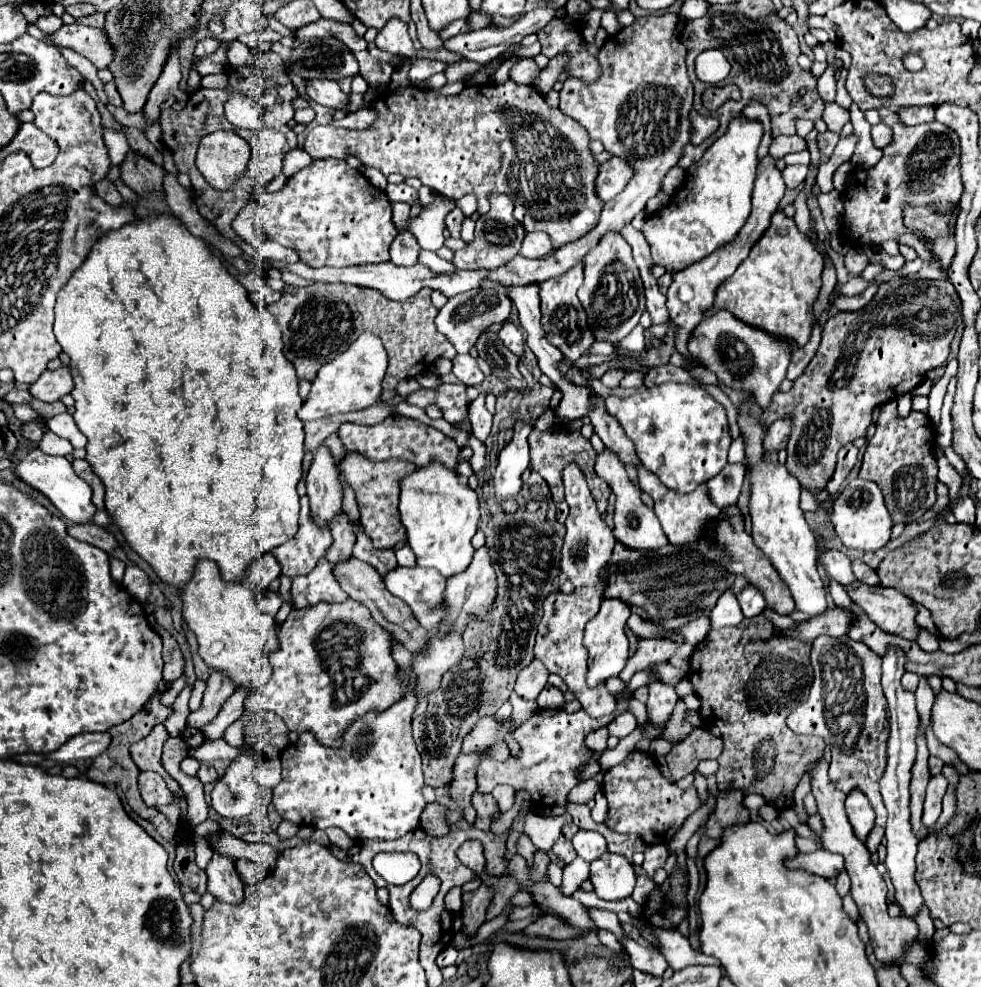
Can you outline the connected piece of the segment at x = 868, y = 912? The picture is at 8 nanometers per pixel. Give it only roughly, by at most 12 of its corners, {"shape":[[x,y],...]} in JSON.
{"shape":[[827,760],[807,768],[823,848],[845,858],[877,962],[903,962],[917,924],[887,914],[887,886],[851,834]]}

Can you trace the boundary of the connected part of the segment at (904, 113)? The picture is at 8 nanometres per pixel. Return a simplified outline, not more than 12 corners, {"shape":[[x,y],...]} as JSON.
{"shape":[[907,106],[897,114],[905,124],[931,122],[933,106]]}

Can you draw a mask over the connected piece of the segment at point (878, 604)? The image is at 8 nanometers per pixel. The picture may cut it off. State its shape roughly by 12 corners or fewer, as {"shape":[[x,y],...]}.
{"shape":[[845,586],[885,632],[915,640],[915,608],[895,588]]}

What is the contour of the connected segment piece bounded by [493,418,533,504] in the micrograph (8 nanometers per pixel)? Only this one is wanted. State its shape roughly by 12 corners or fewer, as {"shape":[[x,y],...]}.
{"shape":[[519,418],[513,440],[499,454],[493,478],[497,504],[513,500],[529,468],[527,436]]}

